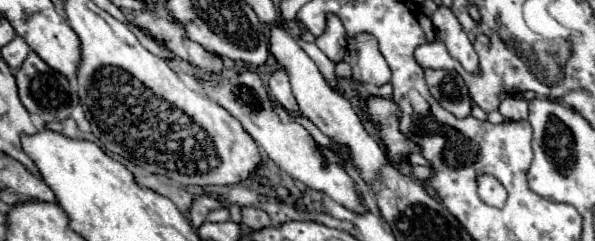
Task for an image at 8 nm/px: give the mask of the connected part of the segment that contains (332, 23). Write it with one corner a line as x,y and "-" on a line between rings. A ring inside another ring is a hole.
328,16
326,32
320,38
316,38
316,46
332,62
340,62
344,58
344,52
346,52
346,32
344,32
344,26
340,24
338,16

